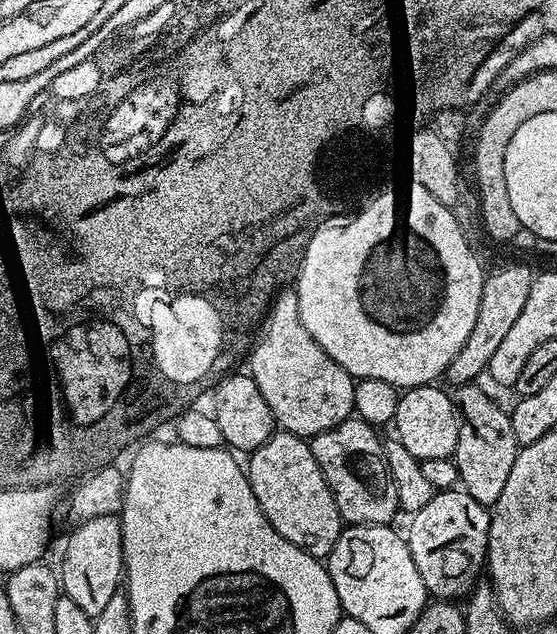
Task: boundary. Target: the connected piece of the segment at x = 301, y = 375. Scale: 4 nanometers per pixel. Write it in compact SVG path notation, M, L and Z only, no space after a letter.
M284 296L276 310L271 332L256 352L256 359L250 362L250 375L258 390L262 390L262 398L266 398L277 425L294 436L311 438L353 415L354 377L342 370L322 346L312 344L305 336L296 322L296 304L292 296Z

